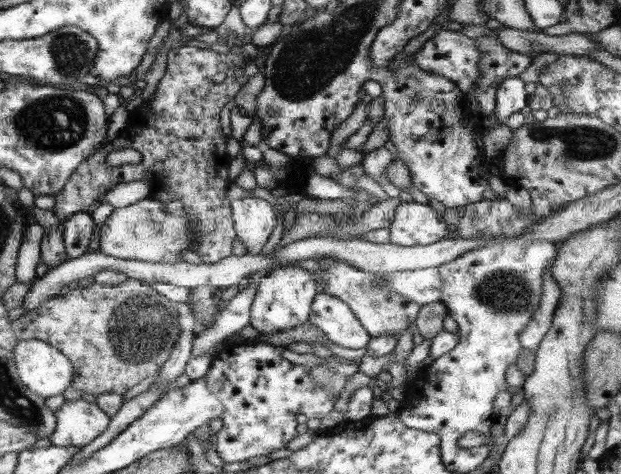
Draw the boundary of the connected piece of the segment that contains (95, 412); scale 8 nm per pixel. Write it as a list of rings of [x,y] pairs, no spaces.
[[[66,400],[56,411],[56,429],[50,437],[52,445],[72,446],[73,448],[83,448],[92,444],[93,439],[105,432],[110,422],[110,417],[99,406],[93,402],[79,400]]]

